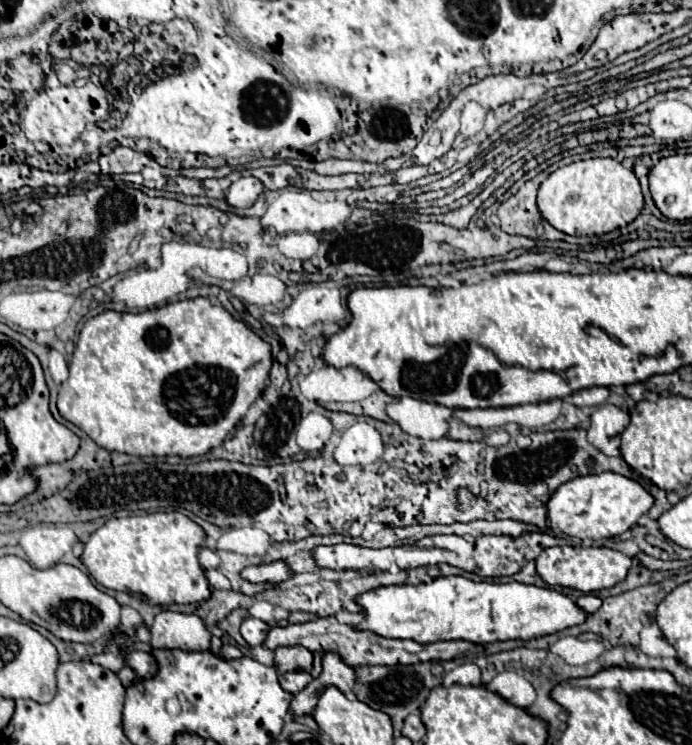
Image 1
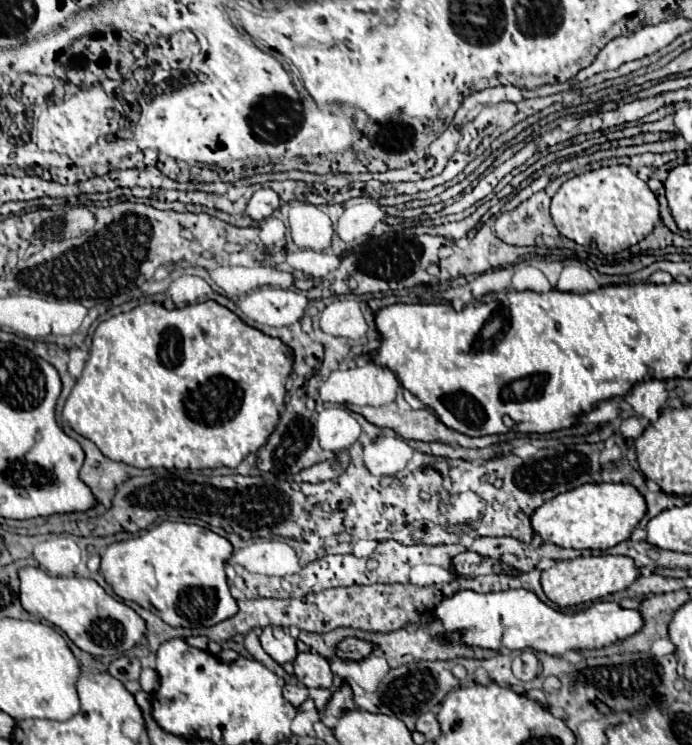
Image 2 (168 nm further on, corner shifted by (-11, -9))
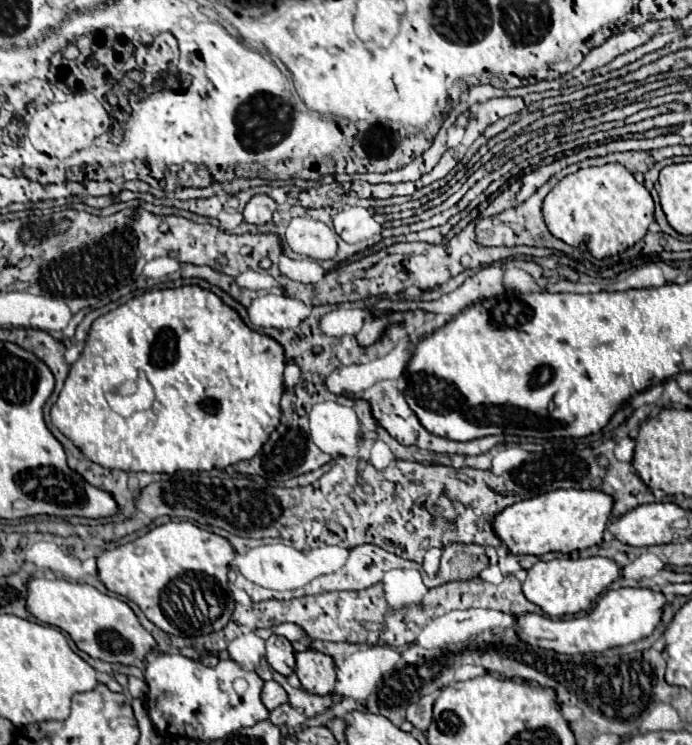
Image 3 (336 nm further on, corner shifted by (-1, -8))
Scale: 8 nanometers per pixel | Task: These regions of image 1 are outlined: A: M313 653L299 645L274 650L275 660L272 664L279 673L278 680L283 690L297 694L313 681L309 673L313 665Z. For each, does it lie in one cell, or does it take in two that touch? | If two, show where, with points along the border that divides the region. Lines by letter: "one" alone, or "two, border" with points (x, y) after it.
A: two, border (308, 672), (293, 670), (279, 674)

